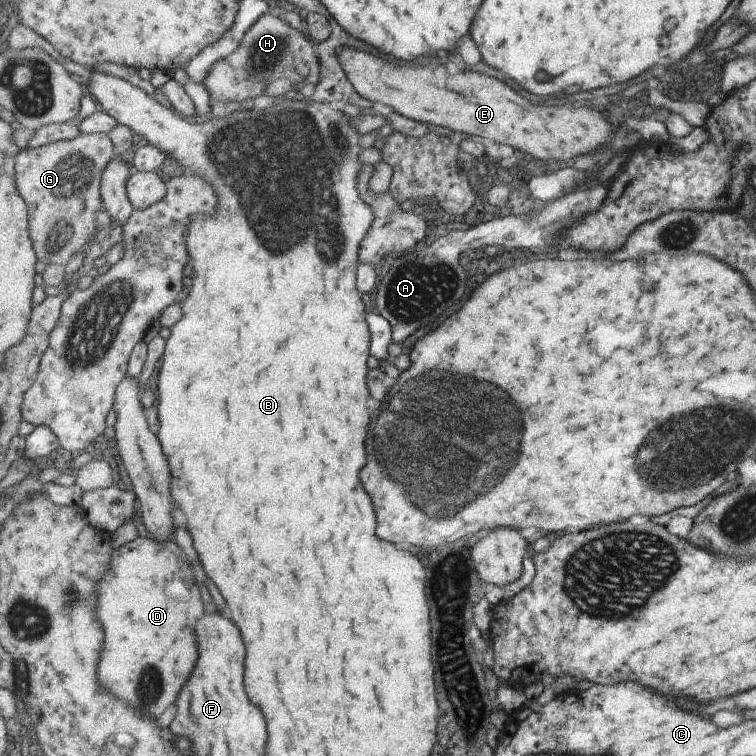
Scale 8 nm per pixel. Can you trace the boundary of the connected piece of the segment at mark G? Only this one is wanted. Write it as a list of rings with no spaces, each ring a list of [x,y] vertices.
[[[118,124],[108,134],[87,134],[83,133],[79,138],[73,140],[62,140],[61,142],[54,142],[49,146],[42,146],[41,148],[24,148],[21,152],[21,158],[17,158],[17,182],[21,182],[21,196],[25,198],[25,202],[29,202],[29,220],[33,220],[31,224],[31,238],[36,249],[38,259],[46,264],[61,264],[65,265],[67,262],[73,262],[73,258],[77,258],[77,254],[81,254],[81,250],[85,250],[89,238],[93,238],[93,234],[97,234],[97,218],[95,213],[102,208],[103,198],[101,196],[101,176],[103,176],[105,166],[109,166],[109,162],[121,155],[131,145],[130,129]]]

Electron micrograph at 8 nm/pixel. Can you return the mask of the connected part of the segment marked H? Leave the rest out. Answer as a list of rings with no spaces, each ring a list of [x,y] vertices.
[[[268,12],[253,26],[248,26],[247,34],[231,56],[213,64],[203,78],[203,88],[208,88],[215,102],[225,102],[225,105],[229,105],[229,101],[253,99],[255,95],[285,98],[285,94],[293,94],[293,90],[320,82],[324,73],[320,59],[317,47],[307,38],[304,29],[292,28],[282,17]]]

